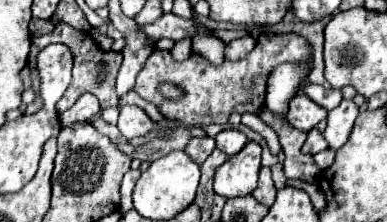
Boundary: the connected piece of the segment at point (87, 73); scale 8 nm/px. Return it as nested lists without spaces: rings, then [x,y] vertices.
[[[58,23],[50,35],[42,35],[42,37],[34,37],[34,39],[32,39],[32,49],[30,49],[28,63],[36,63],[36,55],[38,55],[46,45],[50,45],[50,43],[64,43],[64,45],[70,49],[72,59],[74,59],[72,83],[70,83],[70,87],[66,89],[66,93],[62,95],[62,99],[60,99],[58,105],[56,105],[58,113],[70,109],[72,103],[76,103],[76,99],[78,99],[82,93],[92,93],[92,95],[100,101],[100,107],[102,107],[102,109],[106,109],[106,107],[118,107],[118,95],[116,95],[116,89],[114,89],[114,81],[116,81],[116,75],[118,75],[118,69],[120,69],[120,63],[122,63],[122,55],[120,55],[120,53],[104,51],[104,49],[100,49],[100,45],[92,39],[90,33],[76,31],[74,27],[70,27],[70,25],[66,25],[66,23]]]

